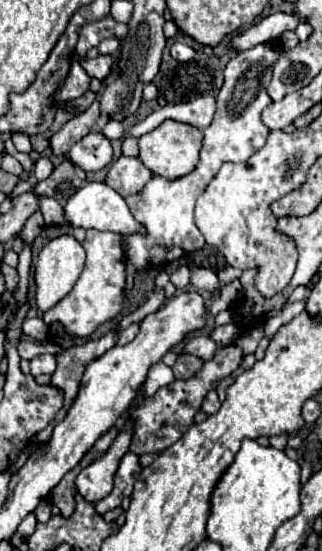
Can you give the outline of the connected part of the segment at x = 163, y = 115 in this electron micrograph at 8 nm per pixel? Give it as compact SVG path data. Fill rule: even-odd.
M209 94L196 96L190 102L180 102L178 104L168 104L162 108L158 108L156 112L152 112L150 116L146 116L142 122L138 122L136 126L130 128L130 136L144 136L146 132L150 132L152 128L156 128L158 124L162 124L164 120L176 120L176 122L184 122L190 124L198 130L204 130L210 126L212 118L216 112L216 99Z

